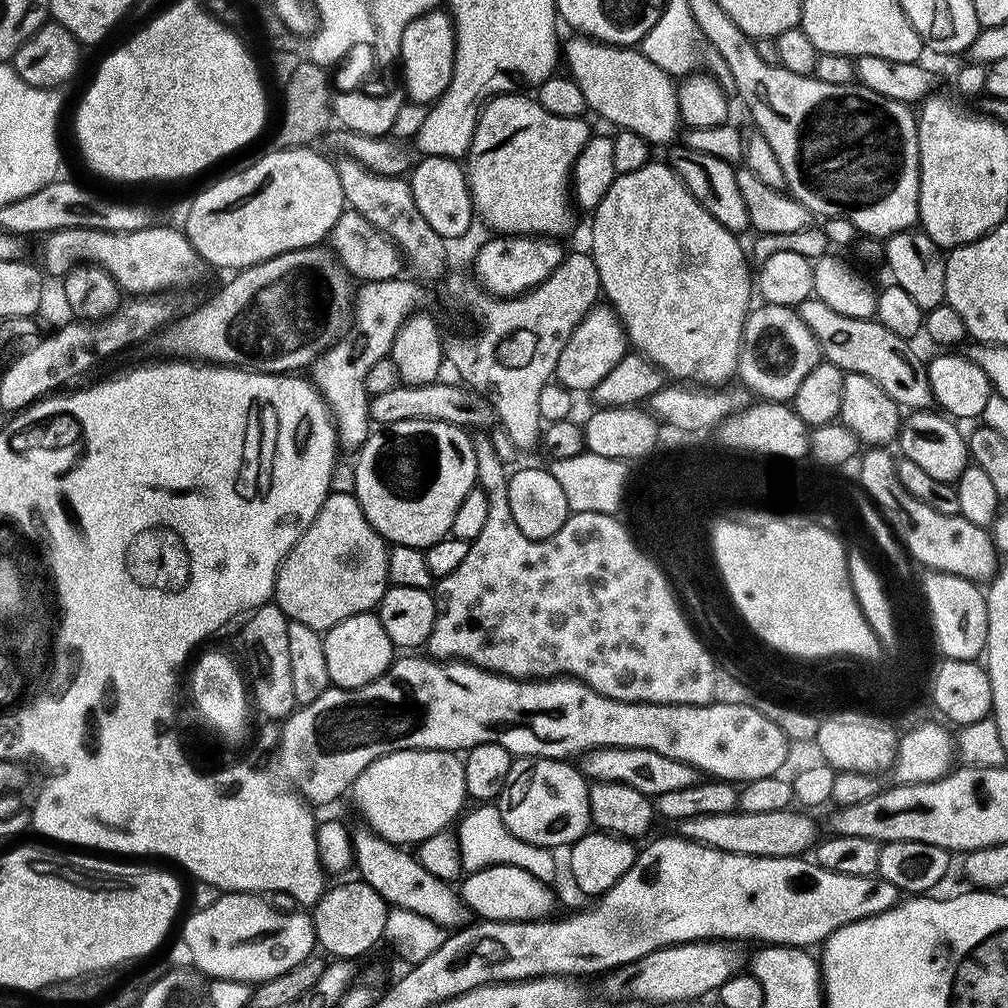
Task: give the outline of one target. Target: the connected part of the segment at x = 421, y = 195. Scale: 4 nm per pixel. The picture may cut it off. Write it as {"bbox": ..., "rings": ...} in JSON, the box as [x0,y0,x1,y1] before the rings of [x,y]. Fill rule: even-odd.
{"bbox":[407,154,474,242],"rings":[[[428,154],[419,159],[407,177],[410,190],[414,194],[414,202],[422,218],[446,242],[453,242],[464,236],[472,228],[474,209],[472,207],[472,191],[468,188],[466,168],[459,159],[448,154]]]}

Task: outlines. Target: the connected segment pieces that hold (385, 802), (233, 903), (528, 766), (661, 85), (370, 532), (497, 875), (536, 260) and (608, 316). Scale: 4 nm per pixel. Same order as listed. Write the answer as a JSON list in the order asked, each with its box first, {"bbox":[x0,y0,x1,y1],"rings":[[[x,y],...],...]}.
[{"bbox":[350,748,468,846],"rings":[[[411,748],[401,752],[391,752],[366,766],[350,789],[358,803],[364,807],[364,816],[369,825],[382,838],[401,846],[419,846],[424,840],[445,831],[453,821],[465,811],[464,800],[468,796],[464,761],[455,752],[437,752]]]},{"bbox":[184,893,317,986],"rings":[[[223,893],[212,906],[192,912],[184,926],[184,942],[193,960],[191,963],[205,977],[257,986],[270,978],[278,978],[278,974],[286,974],[286,970],[294,970],[298,962],[313,955],[317,943],[311,915],[306,912],[283,915],[264,900],[267,899],[257,893]]]},{"bbox":[498,756,592,850],"rings":[[[529,756],[513,759],[510,774],[506,778],[506,786],[500,791],[498,805],[505,828],[524,843],[546,847],[551,850],[564,850],[583,838],[592,824],[590,802],[588,801],[588,785],[583,771],[576,768],[575,763],[568,760],[551,760],[545,756]]]},{"bbox":[562,34,682,146],"rings":[[[579,34],[571,37],[573,40],[563,45],[562,56],[568,59],[567,71],[572,79],[581,87],[582,94],[585,95],[587,107],[604,120],[616,124],[617,129],[625,128],[634,130],[634,134],[642,134],[649,144],[659,146],[668,144],[677,136],[682,128],[680,117],[680,98],[678,95],[678,84],[673,77],[669,76],[662,69],[650,62],[640,50],[632,46],[621,46],[618,44],[601,44],[598,40],[590,40],[586,36]]]},{"bbox":[274,493,390,634],"rings":[[[331,493],[326,502],[322,502],[322,510],[318,510],[314,522],[310,522],[302,538],[298,538],[298,542],[286,554],[279,570],[276,571],[274,602],[287,614],[289,621],[302,622],[302,626],[310,626],[321,634],[354,614],[373,611],[379,605],[384,592],[390,587],[389,547],[388,541],[378,534],[378,530],[374,530],[374,526],[370,526],[355,495]]]},{"bbox":[458,865,558,920],"rings":[[[492,865],[488,869],[469,872],[463,877],[458,891],[469,913],[480,920],[542,920],[553,915],[552,907],[557,906],[558,900],[553,889],[547,883],[540,881],[526,869],[514,865]]]},{"bbox":[472,234,566,298],"rings":[[[511,234],[493,235],[493,240],[488,240],[476,252],[476,261],[473,262],[472,268],[474,279],[481,288],[490,296],[497,298],[507,298],[510,296],[523,296],[532,288],[537,288],[542,282],[546,282],[546,278],[550,278],[550,274],[554,274],[554,270],[558,270],[558,266],[564,261],[566,249],[563,248],[559,239],[551,236],[514,236]]]},{"bbox":[555,306,629,394],"rings":[[[608,306],[591,308],[574,330],[574,334],[570,334],[566,346],[562,346],[562,358],[556,367],[555,383],[566,385],[574,394],[591,393],[592,389],[598,386],[598,382],[602,382],[602,378],[606,378],[606,374],[610,374],[610,370],[614,370],[614,366],[618,366],[618,362],[622,362],[622,358],[629,355],[629,352],[628,336],[624,333],[624,324],[620,317]]]}]

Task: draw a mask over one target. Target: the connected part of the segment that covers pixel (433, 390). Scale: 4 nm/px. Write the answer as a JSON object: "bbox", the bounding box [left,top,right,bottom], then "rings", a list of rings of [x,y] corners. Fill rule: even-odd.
{"bbox":[368,383,494,430],"rings":[[[459,383],[443,384],[405,384],[399,387],[379,393],[371,397],[368,402],[368,414],[371,423],[376,426],[387,426],[394,422],[406,422],[407,420],[437,420],[438,422],[450,422],[459,428],[484,430],[494,420],[491,405],[471,388]]]}

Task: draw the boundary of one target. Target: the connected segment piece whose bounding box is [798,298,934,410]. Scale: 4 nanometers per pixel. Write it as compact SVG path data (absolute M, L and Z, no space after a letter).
M809 298L798 305L802 322L809 327L817 342L820 355L844 373L866 374L870 382L878 382L890 398L904 410L928 410L933 407L934 399L925 361L916 357L909 341L898 338L894 330L886 330L875 318L846 317L837 310L815 298Z

